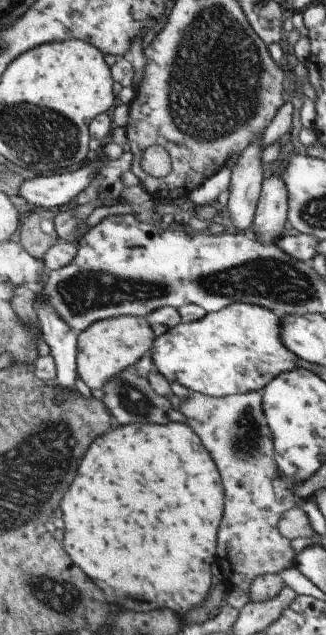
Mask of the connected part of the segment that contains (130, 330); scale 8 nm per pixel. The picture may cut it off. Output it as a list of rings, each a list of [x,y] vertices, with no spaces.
[[[112,317],[95,322],[84,332],[79,332],[79,376],[90,389],[102,389],[111,378],[133,368],[142,356],[148,355],[157,337],[147,317]]]

